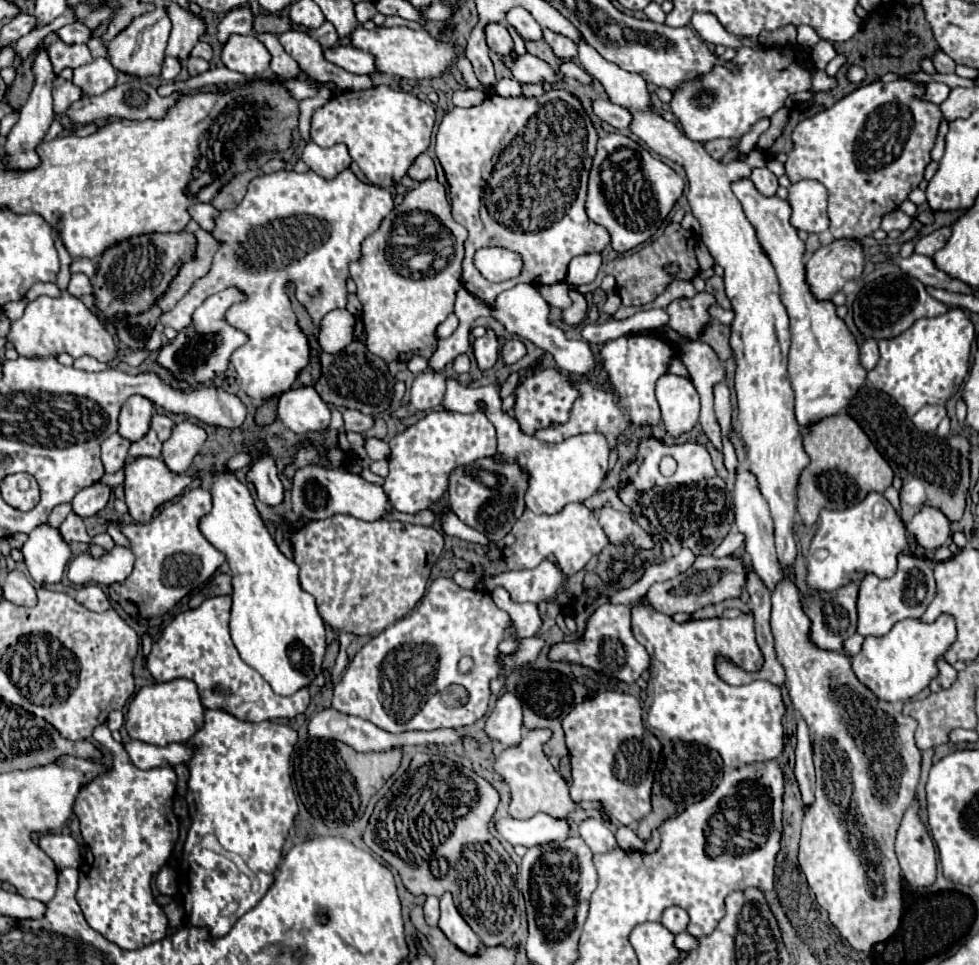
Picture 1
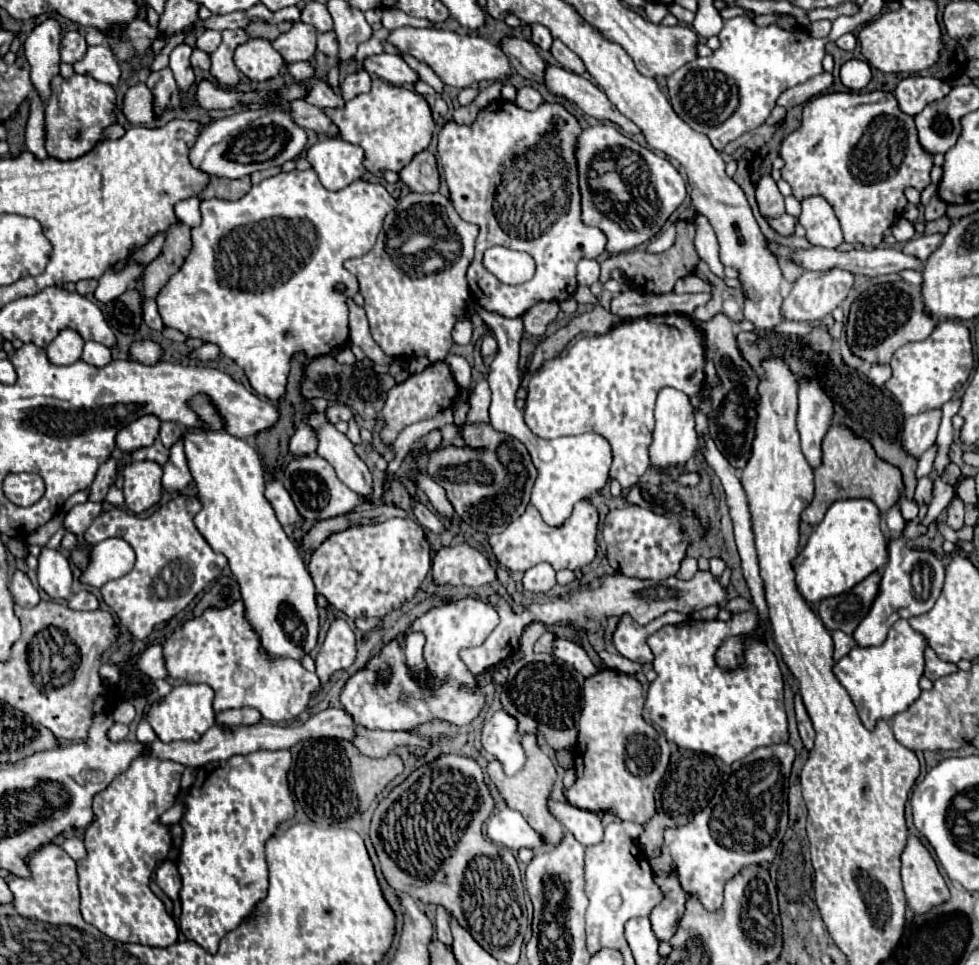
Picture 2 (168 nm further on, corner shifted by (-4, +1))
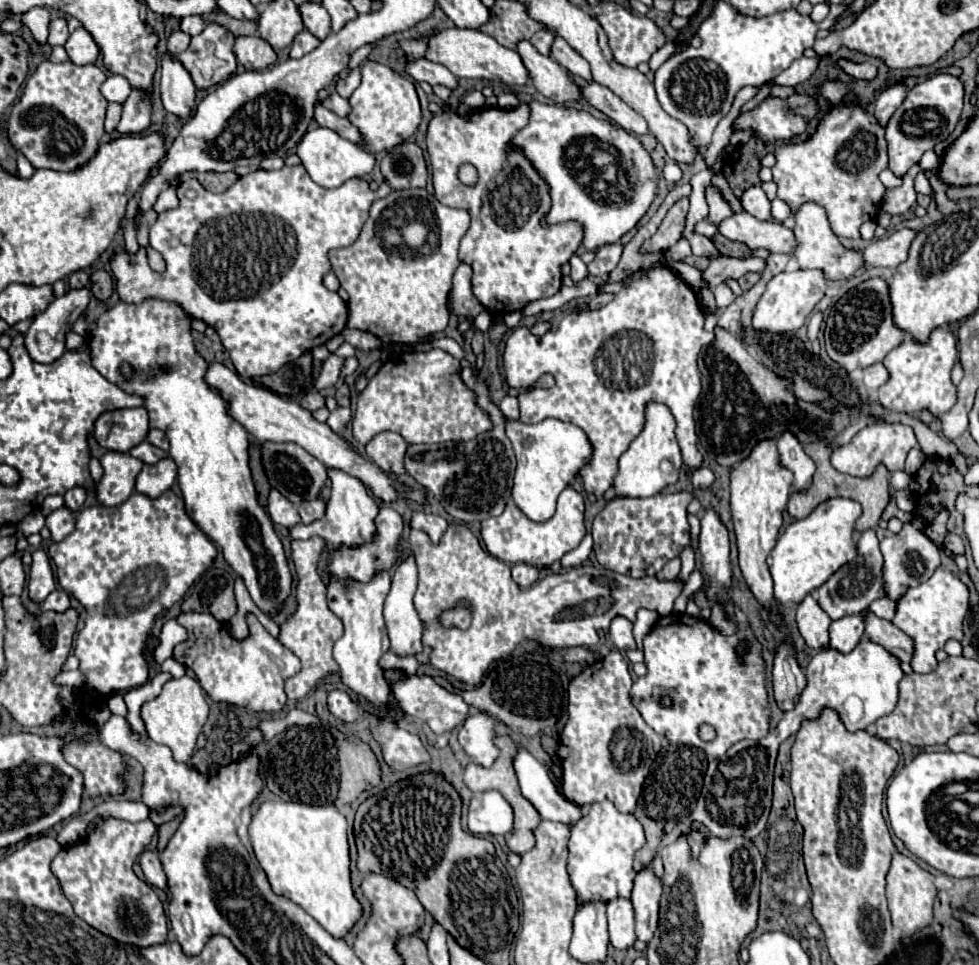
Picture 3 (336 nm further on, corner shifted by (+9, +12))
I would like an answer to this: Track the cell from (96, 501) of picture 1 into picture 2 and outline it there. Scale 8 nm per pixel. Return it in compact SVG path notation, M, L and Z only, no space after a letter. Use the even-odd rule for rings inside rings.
M94 502L78 504L78 506L74 506L74 508L66 514L62 526L64 526L66 532L72 532L74 536L80 538L80 536L88 530L88 526L92 524L92 520L100 514L100 510L102 510L100 504L94 504Z

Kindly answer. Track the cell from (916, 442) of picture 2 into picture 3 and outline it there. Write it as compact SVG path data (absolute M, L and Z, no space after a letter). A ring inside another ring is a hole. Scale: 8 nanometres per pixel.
M879 421L879 423L871 425L871 427L861 429L853 437L853 441L849 445L841 445L839 449L835 449L833 457L831 457L831 463L841 473L855 475L855 477L867 477L867 475L871 475L875 471L877 465L885 465L889 471L903 469L905 457L913 447L917 447L917 439L915 439L913 429L909 425Z

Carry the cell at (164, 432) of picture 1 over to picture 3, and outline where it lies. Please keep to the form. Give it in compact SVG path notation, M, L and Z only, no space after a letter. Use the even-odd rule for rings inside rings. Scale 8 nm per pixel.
M149 429L147 441L149 441L151 445L155 445L155 447L163 449L163 451L167 451L167 449L169 449L169 441L165 439L165 433L163 433L161 429Z

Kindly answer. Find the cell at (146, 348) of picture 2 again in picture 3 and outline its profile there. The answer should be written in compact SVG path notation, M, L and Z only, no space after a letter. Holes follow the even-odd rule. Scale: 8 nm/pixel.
M147 299L141 305L129 305L121 301L109 311L105 311L89 333L89 349L93 357L93 367L103 377L123 387L127 393L137 393L145 397L145 407L149 411L149 425L157 429L165 429L165 435L169 439L169 445L171 445L169 455L177 463L177 481L185 499L187 515L193 519L193 523L197 523L197 527L215 545L221 547L225 561L243 579L253 603L267 617L273 619L277 613L281 613L285 599L291 595L293 577L287 565L283 543L277 537L267 511L259 505L259 499L255 493L255 485L253 485L251 469L249 469L249 453L247 453L249 435L237 421L233 421L227 415L227 403L219 397L219 393L209 389L207 383L203 381L207 361L195 351L189 323L191 323L189 315L183 309L179 309L175 303ZM159 349L165 349L165 355L159 355ZM121 361L131 363L135 377L125 379L119 373ZM161 367L169 367L169 371L161 373ZM245 529L255 529L255 545L251 541L247 543L243 535Z

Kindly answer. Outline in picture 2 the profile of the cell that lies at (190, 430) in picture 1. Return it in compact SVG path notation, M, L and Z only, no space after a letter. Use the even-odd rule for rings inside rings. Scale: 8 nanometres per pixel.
M182 440L176 442L170 450L170 460L164 464L164 474L162 474L162 488L166 492L182 492L190 484L192 476L186 464L184 456L184 446Z

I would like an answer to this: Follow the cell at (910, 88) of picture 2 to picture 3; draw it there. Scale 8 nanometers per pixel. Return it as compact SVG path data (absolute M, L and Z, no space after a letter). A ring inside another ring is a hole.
M893 83L891 87L887 87L879 95L879 99L873 105L873 115L879 119L881 125L885 125L891 119L891 115L903 103L903 99L905 99L907 93L909 93L909 87L905 83Z

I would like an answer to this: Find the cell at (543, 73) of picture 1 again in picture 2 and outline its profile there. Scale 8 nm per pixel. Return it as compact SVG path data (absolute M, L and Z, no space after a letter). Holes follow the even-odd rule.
M550 64L546 70L544 86L552 94L568 98L586 114L590 114L598 120L610 120L610 122L618 124L628 134L640 134L640 128L632 120L628 120L622 112L618 112L616 106L612 108L606 94L596 84L592 84L590 80L586 80L574 72L568 72L560 66Z

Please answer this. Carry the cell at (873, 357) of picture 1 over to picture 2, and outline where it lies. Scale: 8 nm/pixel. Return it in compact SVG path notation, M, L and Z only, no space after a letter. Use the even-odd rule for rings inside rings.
M872 366L868 376L870 376L870 380L872 380L876 386L884 386L886 380L892 376L892 370L890 370L890 366Z

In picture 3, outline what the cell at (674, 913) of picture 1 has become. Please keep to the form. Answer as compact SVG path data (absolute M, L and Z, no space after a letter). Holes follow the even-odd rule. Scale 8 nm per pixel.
M653 865L643 867L635 877L635 887L631 895L631 903L635 909L635 931L637 939L649 943L659 919L659 899L663 891L663 879L655 875Z

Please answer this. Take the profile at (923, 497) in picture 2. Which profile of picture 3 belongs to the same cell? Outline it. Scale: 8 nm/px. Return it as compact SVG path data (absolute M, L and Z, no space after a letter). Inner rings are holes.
M911 449L907 455L907 461L905 461L905 473L915 475L917 469L923 465L923 459L925 459L925 455L921 453L921 449Z

